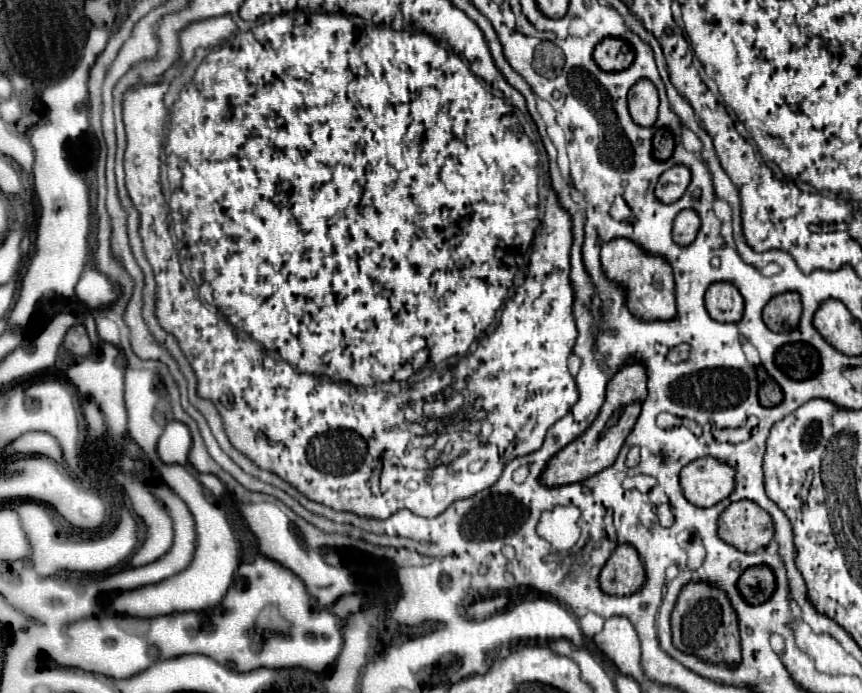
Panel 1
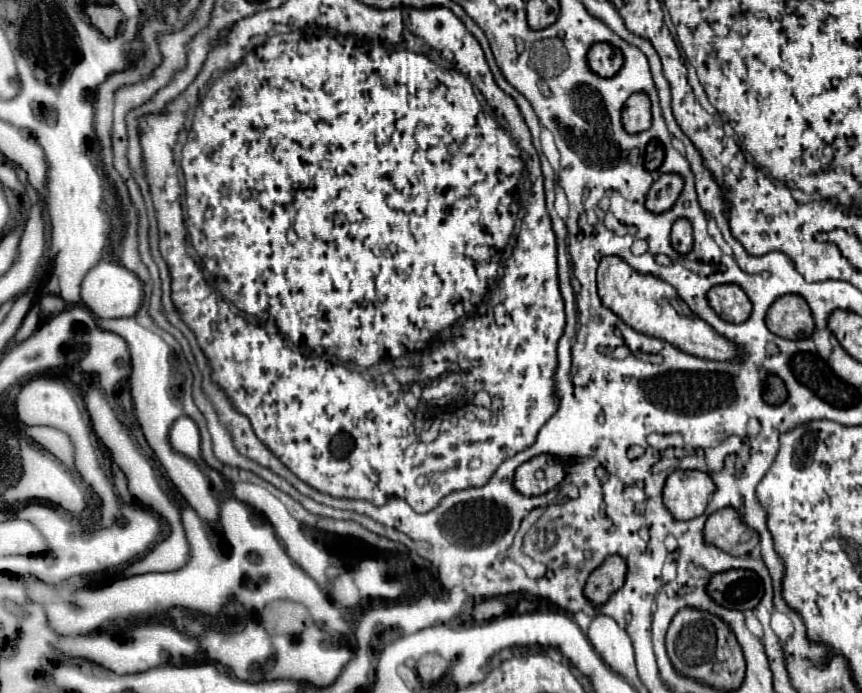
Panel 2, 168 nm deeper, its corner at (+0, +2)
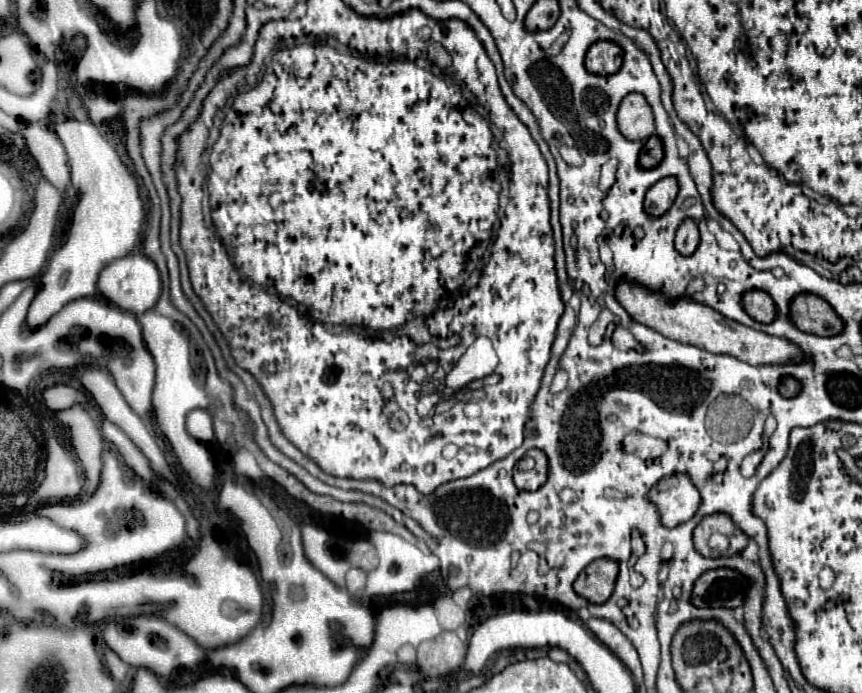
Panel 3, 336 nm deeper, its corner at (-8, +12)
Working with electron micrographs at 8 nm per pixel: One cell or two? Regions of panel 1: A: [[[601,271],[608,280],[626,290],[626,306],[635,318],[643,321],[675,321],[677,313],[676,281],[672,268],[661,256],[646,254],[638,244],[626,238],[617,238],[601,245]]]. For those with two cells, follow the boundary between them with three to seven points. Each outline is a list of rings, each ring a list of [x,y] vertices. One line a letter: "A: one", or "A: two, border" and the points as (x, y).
A: one

